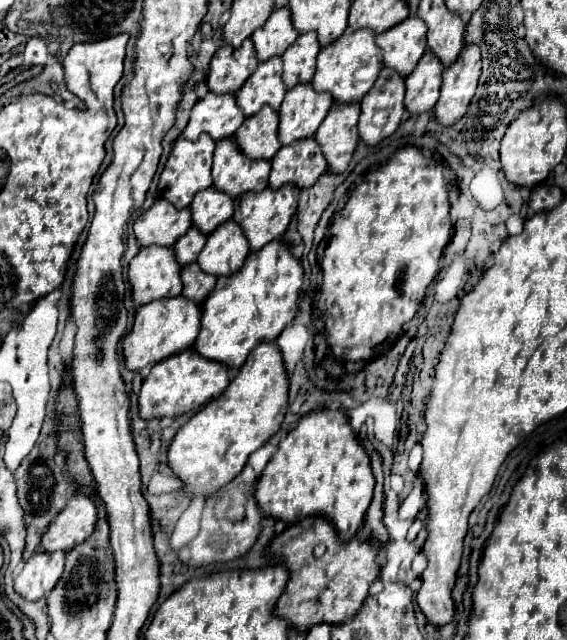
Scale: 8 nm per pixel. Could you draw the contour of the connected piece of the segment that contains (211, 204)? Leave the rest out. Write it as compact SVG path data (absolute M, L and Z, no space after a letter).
M210 186L194 196L190 208L192 208L194 226L198 226L202 234L210 234L216 226L232 218L234 200L226 192Z

